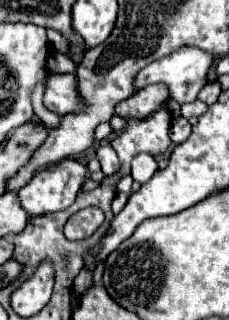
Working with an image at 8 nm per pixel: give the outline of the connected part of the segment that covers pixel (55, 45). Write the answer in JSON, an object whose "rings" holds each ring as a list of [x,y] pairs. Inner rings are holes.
{"rings":[[[48,29],[46,31],[46,35],[48,35],[48,43],[50,43],[50,47],[54,49],[54,51],[60,51],[60,53],[68,53],[68,41],[58,33],[58,31],[54,31],[54,29]]]}

